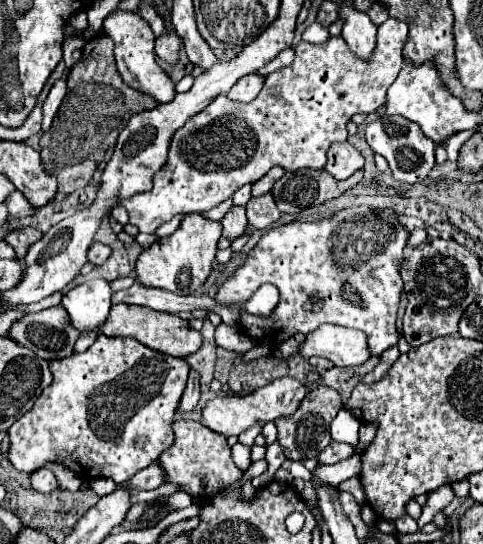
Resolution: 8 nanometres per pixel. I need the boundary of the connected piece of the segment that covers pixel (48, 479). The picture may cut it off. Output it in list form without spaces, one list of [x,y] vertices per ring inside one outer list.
[[[39,469],[39,471],[33,471],[33,473],[31,473],[31,487],[33,487],[35,491],[49,493],[49,491],[59,489],[59,483],[57,483],[55,475],[53,475],[49,469]]]

